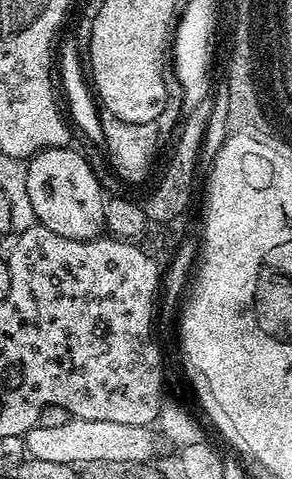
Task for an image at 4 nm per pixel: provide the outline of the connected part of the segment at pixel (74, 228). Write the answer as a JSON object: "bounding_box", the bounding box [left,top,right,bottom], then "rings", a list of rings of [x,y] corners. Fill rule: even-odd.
{"bounding_box":[26,146,105,240],"rings":[[[58,146],[52,150],[41,150],[26,163],[26,187],[29,201],[36,213],[36,223],[57,236],[69,236],[69,240],[89,240],[104,233],[103,204],[105,193],[99,187],[99,178],[95,170],[78,154],[67,146]]]}

